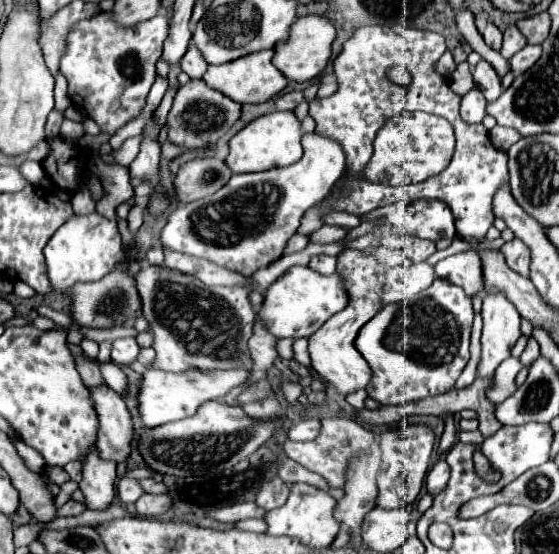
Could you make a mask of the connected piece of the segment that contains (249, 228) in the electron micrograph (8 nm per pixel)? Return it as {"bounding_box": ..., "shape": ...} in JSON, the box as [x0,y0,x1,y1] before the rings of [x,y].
{"bounding_box":[160,132,346,276],"shape":[[[304,132],[302,146],[302,158],[290,166],[254,174],[234,174],[228,184],[212,196],[176,208],[166,218],[160,244],[244,276],[252,276],[262,266],[276,262],[290,236],[296,234],[302,214],[326,198],[334,182],[346,172],[342,146],[332,138],[322,138],[318,132]]]}

